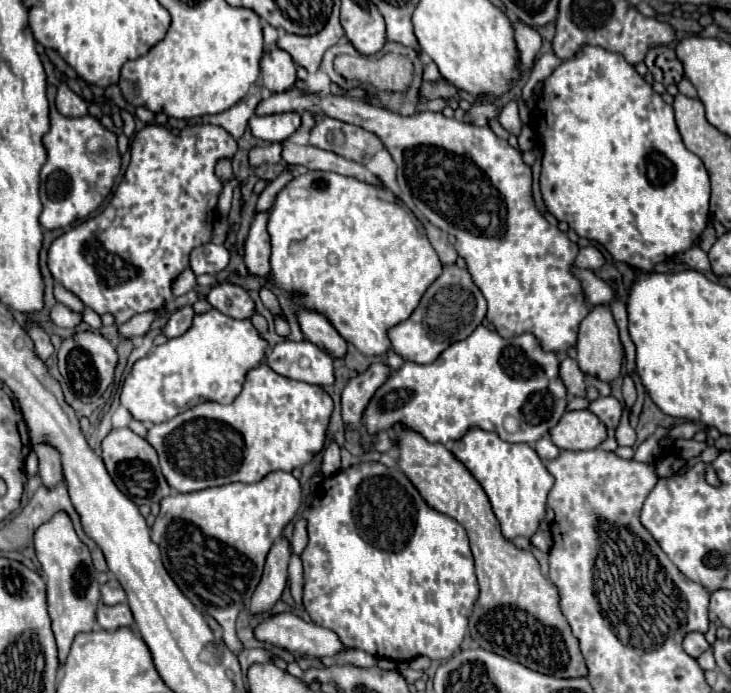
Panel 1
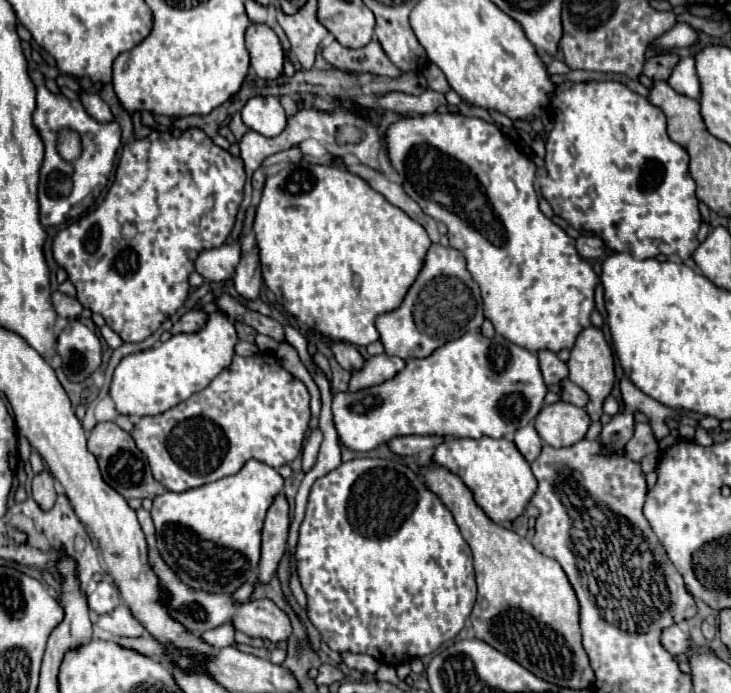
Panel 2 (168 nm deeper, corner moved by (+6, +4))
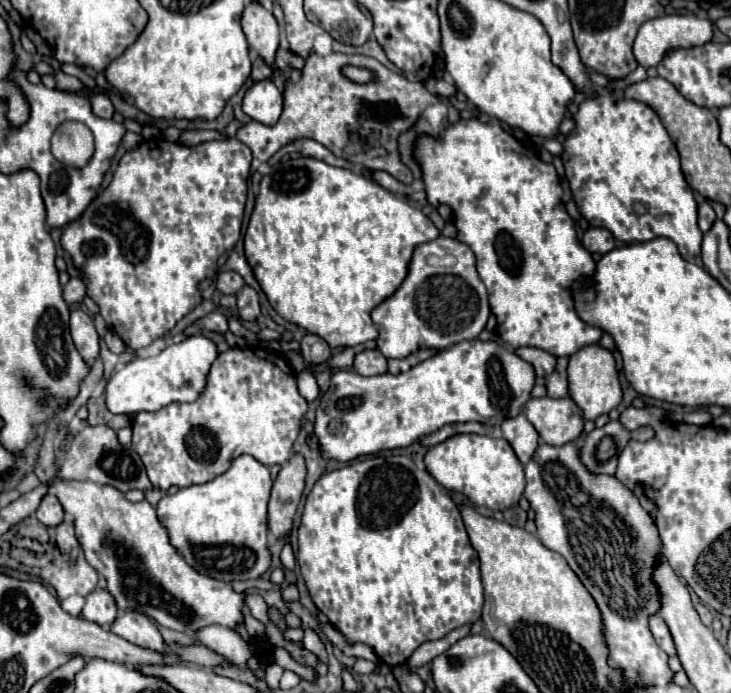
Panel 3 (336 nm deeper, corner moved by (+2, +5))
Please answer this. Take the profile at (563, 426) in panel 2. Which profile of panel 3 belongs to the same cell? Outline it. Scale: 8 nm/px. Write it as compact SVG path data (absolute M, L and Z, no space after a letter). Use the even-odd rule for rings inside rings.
M569 397L529 399L525 403L525 415L529 415L531 425L537 429L539 437L549 445L571 443L583 431L581 409Z

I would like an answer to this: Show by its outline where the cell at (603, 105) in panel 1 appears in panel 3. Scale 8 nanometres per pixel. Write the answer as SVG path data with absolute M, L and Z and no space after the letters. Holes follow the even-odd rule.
M607 93L599 95L597 99L585 99L579 105L575 119L577 127L565 139L565 151L561 157L575 203L583 217L593 227L609 229L619 243L639 243L643 239L655 239L663 235L675 241L683 259L691 261L697 257L701 253L703 239L703 233L697 227L697 203L681 173L679 153L655 111L645 103Z

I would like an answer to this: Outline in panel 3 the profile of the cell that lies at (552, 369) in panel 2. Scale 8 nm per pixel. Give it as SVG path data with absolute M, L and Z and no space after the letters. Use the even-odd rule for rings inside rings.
M519 347L519 349L515 349L515 353L517 353L521 359L525 359L527 363L531 363L533 369L535 369L535 375L541 377L541 379L547 377L547 375L555 369L555 357L549 355L549 353L543 351L543 349Z

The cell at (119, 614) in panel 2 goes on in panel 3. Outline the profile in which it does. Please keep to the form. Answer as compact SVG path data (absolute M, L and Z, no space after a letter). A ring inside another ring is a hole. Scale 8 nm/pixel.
M121 611L115 623L111 625L111 631L133 645L153 649L157 653L165 653L165 641L157 625L151 619L147 619L143 613Z

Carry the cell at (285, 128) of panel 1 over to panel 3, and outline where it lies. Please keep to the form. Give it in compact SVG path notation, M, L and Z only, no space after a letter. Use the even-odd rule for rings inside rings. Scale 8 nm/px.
M255 81L243 97L243 111L263 125L275 125L283 111L283 95L273 81Z

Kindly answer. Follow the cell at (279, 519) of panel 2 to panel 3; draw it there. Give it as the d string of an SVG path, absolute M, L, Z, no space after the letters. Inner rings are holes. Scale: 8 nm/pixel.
M295 453L281 467L279 475L273 481L271 499L269 499L269 527L275 537L287 535L293 527L293 515L299 507L303 489L305 489L305 459Z

